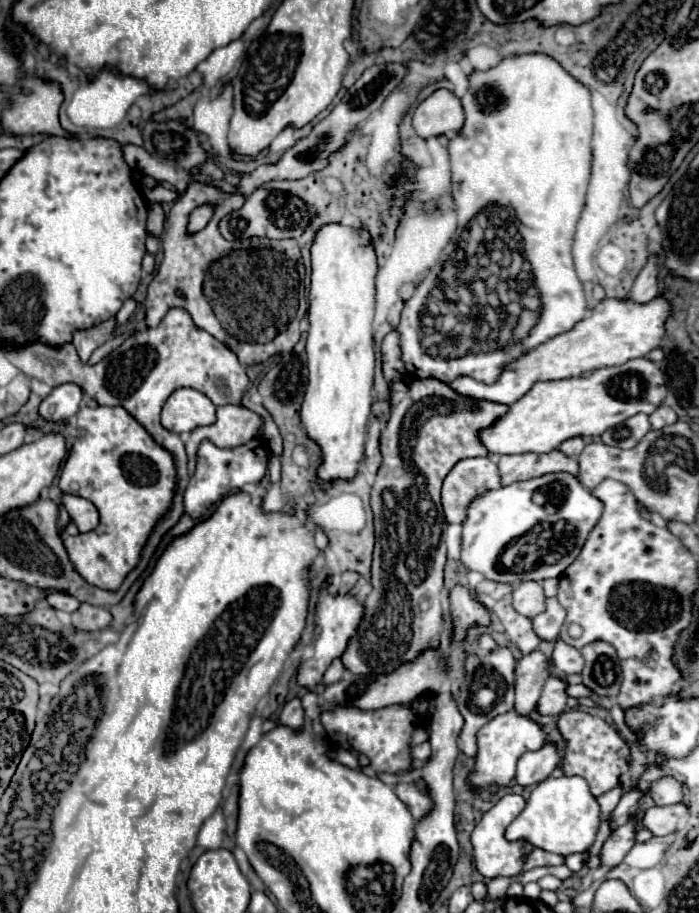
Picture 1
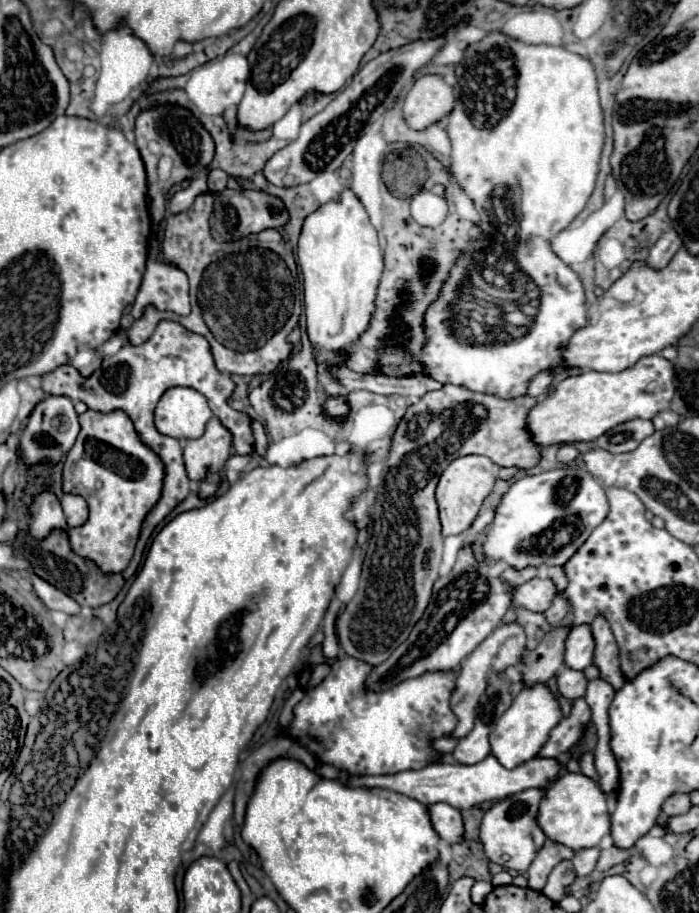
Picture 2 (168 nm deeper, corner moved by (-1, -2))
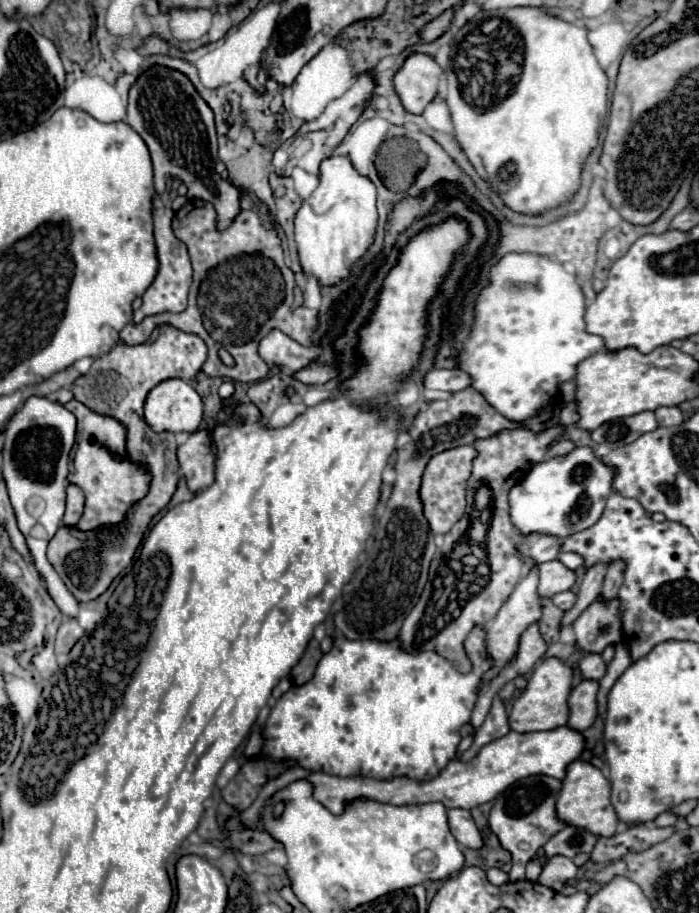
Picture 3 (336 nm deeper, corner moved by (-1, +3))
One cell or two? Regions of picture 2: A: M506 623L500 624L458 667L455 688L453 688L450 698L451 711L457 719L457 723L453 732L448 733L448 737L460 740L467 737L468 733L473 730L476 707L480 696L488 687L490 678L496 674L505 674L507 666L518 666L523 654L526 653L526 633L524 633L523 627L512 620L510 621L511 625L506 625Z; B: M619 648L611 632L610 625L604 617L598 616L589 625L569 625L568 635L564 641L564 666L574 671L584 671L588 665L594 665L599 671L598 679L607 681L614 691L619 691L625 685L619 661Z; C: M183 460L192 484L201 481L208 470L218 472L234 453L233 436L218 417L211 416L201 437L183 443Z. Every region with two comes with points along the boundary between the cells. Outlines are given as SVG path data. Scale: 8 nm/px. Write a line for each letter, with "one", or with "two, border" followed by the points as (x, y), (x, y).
A: one
B: two, border (590, 626), (590, 633), (594, 640), (592, 664)
C: one

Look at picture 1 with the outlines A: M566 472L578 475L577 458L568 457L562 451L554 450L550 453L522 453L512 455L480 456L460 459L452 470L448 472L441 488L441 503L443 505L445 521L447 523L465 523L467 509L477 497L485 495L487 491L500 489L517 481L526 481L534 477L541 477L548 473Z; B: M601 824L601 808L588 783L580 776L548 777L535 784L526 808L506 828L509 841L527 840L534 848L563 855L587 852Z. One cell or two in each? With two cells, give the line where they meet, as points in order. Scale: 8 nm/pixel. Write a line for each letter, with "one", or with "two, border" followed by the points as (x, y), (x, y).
A: two, border (495, 458), (500, 482), (503, 485)
B: one

